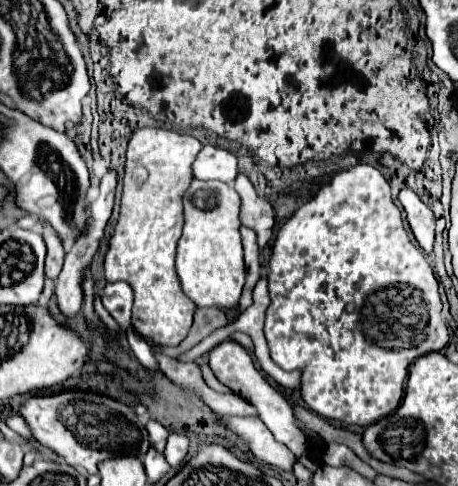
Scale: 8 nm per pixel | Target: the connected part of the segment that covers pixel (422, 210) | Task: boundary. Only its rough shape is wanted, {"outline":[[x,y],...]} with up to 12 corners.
{"outline":[[408,188],[398,198],[414,238],[430,254],[434,244],[432,210]]}

